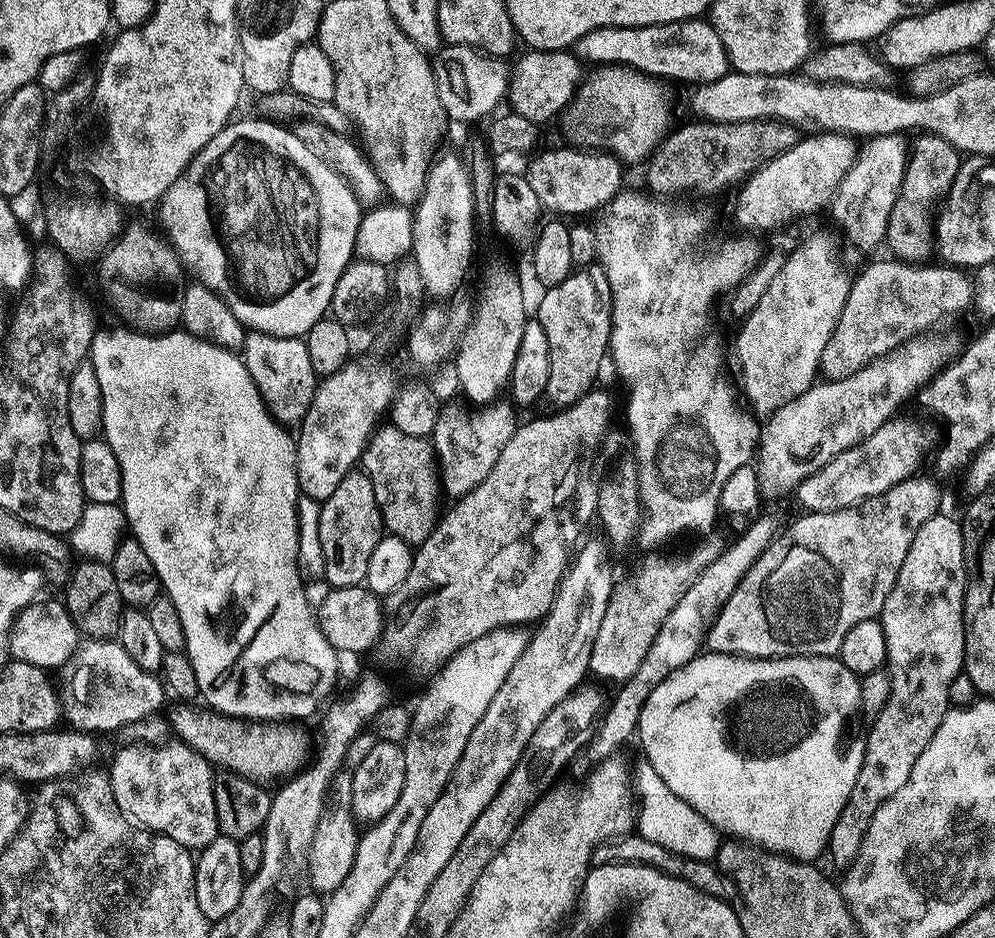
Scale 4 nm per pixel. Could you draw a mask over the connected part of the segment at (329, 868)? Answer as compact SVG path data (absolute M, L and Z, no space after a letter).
M365 730L346 750L344 767L340 769L336 779L332 781L328 793L324 813L320 816L318 826L314 830L312 844L308 847L308 862L306 871L312 879L312 884L317 893L327 894L333 892L342 884L346 874L350 872L350 866L354 864L354 854L358 850L362 832L358 827L358 821L352 809L352 772L358 770L362 758L370 754L372 747L378 743L376 733L372 730Z

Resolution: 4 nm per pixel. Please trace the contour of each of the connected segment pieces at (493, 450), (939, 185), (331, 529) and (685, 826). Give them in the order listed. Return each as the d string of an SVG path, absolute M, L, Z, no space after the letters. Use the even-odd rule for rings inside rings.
M495 403L492 407L481 409L474 419L460 410L456 404L448 404L439 409L436 425L430 437L435 463L438 465L438 480L444 483L448 492L467 494L475 490L490 474L502 446L510 442L516 433L518 419L517 409L511 403ZM516 411L516 412L515 412Z
M920 132L913 135L912 138L913 140L910 140L907 145L908 161L902 178L902 186L898 190L898 198L894 202L894 210L890 210L886 248L892 251L889 253L895 259L905 262L920 262L923 261L920 259L923 258L924 254L931 253L934 244L934 209L937 207L938 202L943 201L944 197L948 195L950 186L960 169L962 156L954 146L950 146L950 142L946 142L946 138L935 136L932 132Z
M360 470L349 472L342 482L338 482L338 490L334 490L334 494L330 494L319 508L316 536L320 539L320 552L324 555L325 578L332 588L363 585L366 566L370 566L370 554L374 554L374 546L378 546L382 535L380 511L368 476Z
M640 762L636 768L634 792L635 795L636 792L640 795L638 815L634 820L639 835L650 838L650 842L658 842L658 846L666 846L666 850L674 850L674 854L682 854L686 858L712 860L716 856L722 843L721 833L717 832L716 827L710 822L706 822L706 818L702 818L702 814L698 814L698 810L694 810L686 802L682 802L682 798L678 798L678 794L674 794L674 790L670 790L670 786L666 786L666 782L662 782L662 778L658 778L654 766L650 766L647 762Z

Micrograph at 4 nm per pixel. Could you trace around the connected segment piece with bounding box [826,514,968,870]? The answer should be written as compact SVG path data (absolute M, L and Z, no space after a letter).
M937 514L922 522L918 534L914 534L914 542L910 542L910 550L906 550L902 570L898 570L898 578L878 617L886 634L886 671L892 680L892 689L889 701L871 721L872 729L862 745L864 757L858 778L854 778L854 790L850 790L850 798L846 806L842 806L842 814L838 814L838 822L834 822L834 830L828 839L827 855L832 855L833 862L841 870L855 862L862 838L870 826L870 818L874 818L874 810L878 810L886 798L894 798L894 794L906 786L910 770L914 770L914 762L918 762L918 754L926 750L930 738L934 738L942 718L948 713L950 682L954 682L954 678L964 671L964 586L967 582L961 521L957 517L955 520L952 516Z

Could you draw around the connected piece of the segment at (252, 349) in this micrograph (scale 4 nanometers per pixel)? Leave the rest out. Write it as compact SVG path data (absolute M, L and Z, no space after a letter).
M252 330L245 335L242 359L250 378L254 378L258 386L268 412L282 425L299 425L310 410L310 402L314 398L318 383L303 339L295 336L271 336Z

